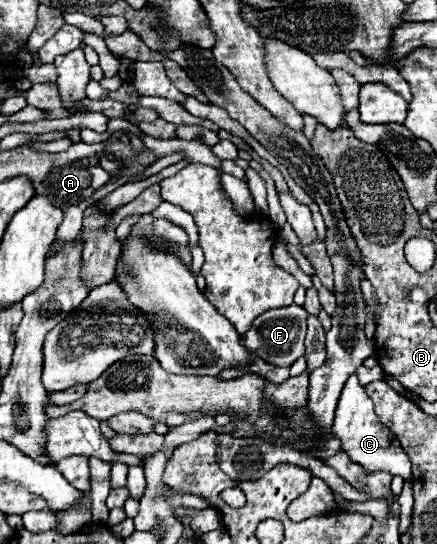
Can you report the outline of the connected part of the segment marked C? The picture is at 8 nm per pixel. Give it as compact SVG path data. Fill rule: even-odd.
M352 373L352 377L346 381L342 389L332 431L334 431L334 437L340 439L340 451L344 451L354 463L362 465L366 471L370 473L388 471L390 475L400 475L406 481L412 479L408 455L404 453L400 443L396 443L396 437L392 435L392 431L388 431L388 427L380 423L378 415L374 413L372 401L368 399L364 387L358 383L356 373Z

